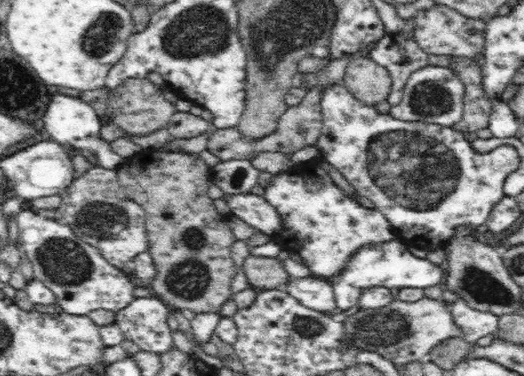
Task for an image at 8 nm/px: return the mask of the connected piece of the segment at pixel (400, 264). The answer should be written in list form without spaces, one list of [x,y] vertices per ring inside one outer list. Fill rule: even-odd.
[[[390,240],[387,243],[377,243],[359,250],[357,254],[353,254],[353,258],[349,260],[345,270],[341,271],[339,275],[331,275],[325,279],[331,282],[333,291],[335,291],[336,307],[339,310],[349,310],[353,306],[359,307],[361,296],[369,288],[425,289],[429,286],[439,286],[439,282],[443,280],[443,272],[439,266],[431,264],[429,260],[417,258],[407,249],[405,244],[401,244],[397,240]]]

